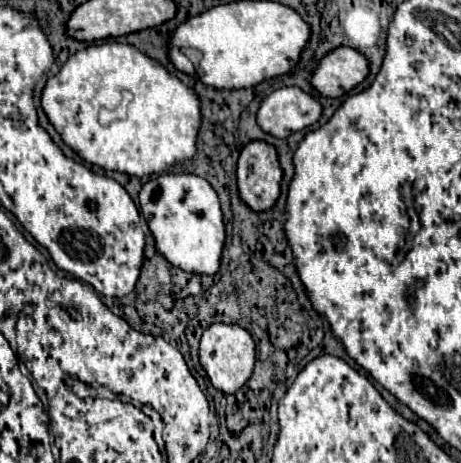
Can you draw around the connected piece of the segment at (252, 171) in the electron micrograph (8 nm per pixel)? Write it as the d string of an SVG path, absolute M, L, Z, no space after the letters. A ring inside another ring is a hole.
M250 142L244 146L238 158L238 192L244 204L248 204L254 212L270 210L278 196L280 196L280 182L282 182L282 168L278 162L278 152L268 142Z

